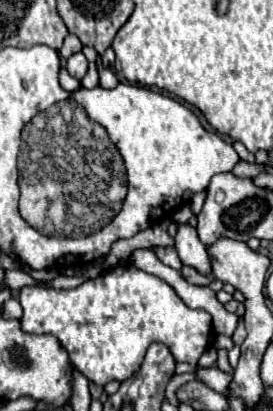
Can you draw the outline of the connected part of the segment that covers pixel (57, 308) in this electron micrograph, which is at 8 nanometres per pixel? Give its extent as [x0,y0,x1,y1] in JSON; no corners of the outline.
[18,262,212,384]

